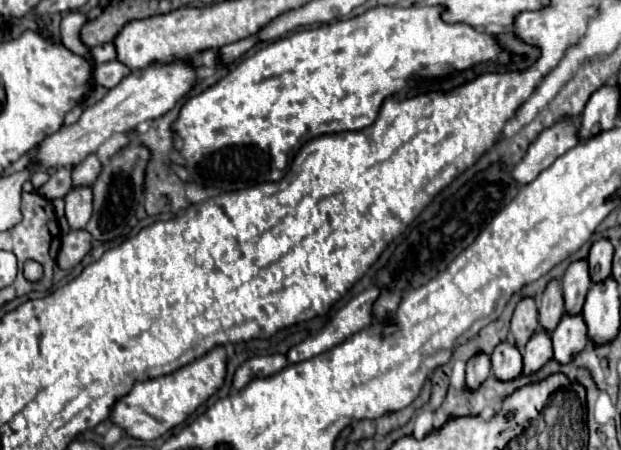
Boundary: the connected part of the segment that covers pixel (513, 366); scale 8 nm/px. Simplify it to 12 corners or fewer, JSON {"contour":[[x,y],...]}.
{"contour":[[508,341],[490,355],[492,375],[512,381],[522,373],[522,355]]}

